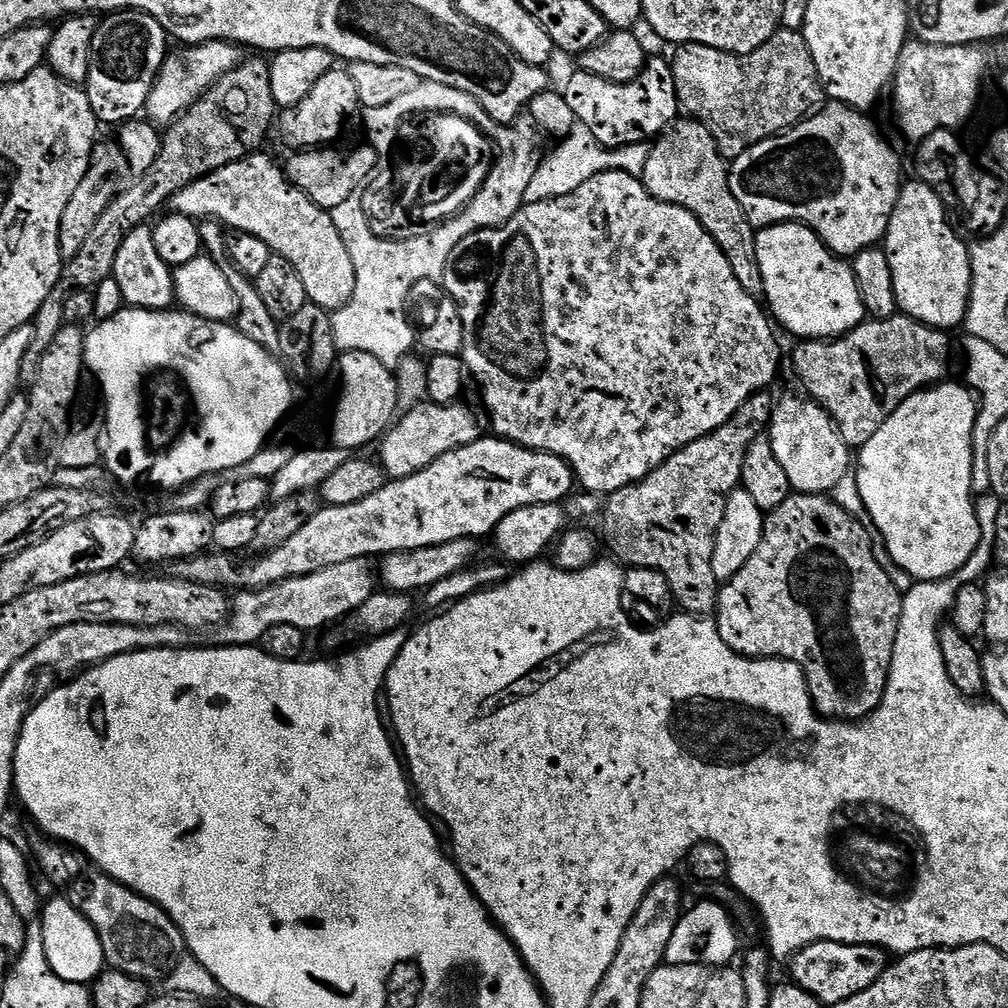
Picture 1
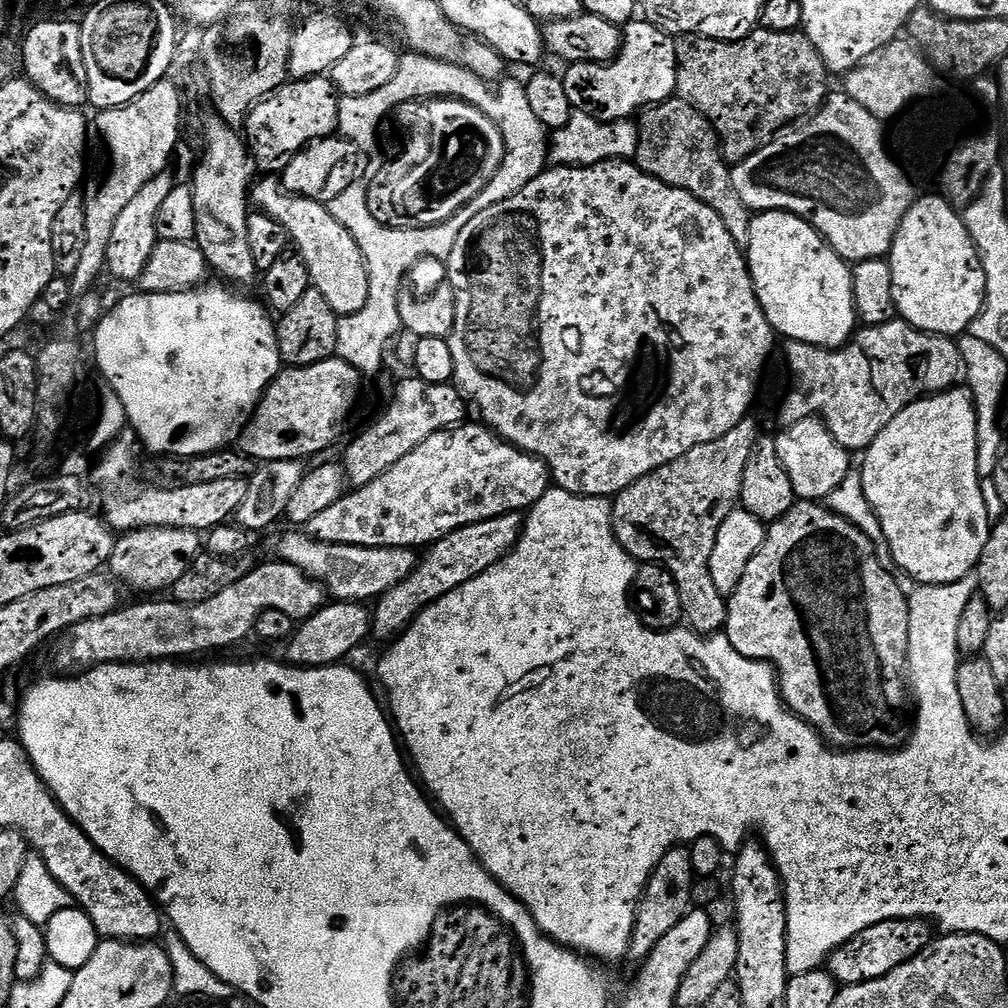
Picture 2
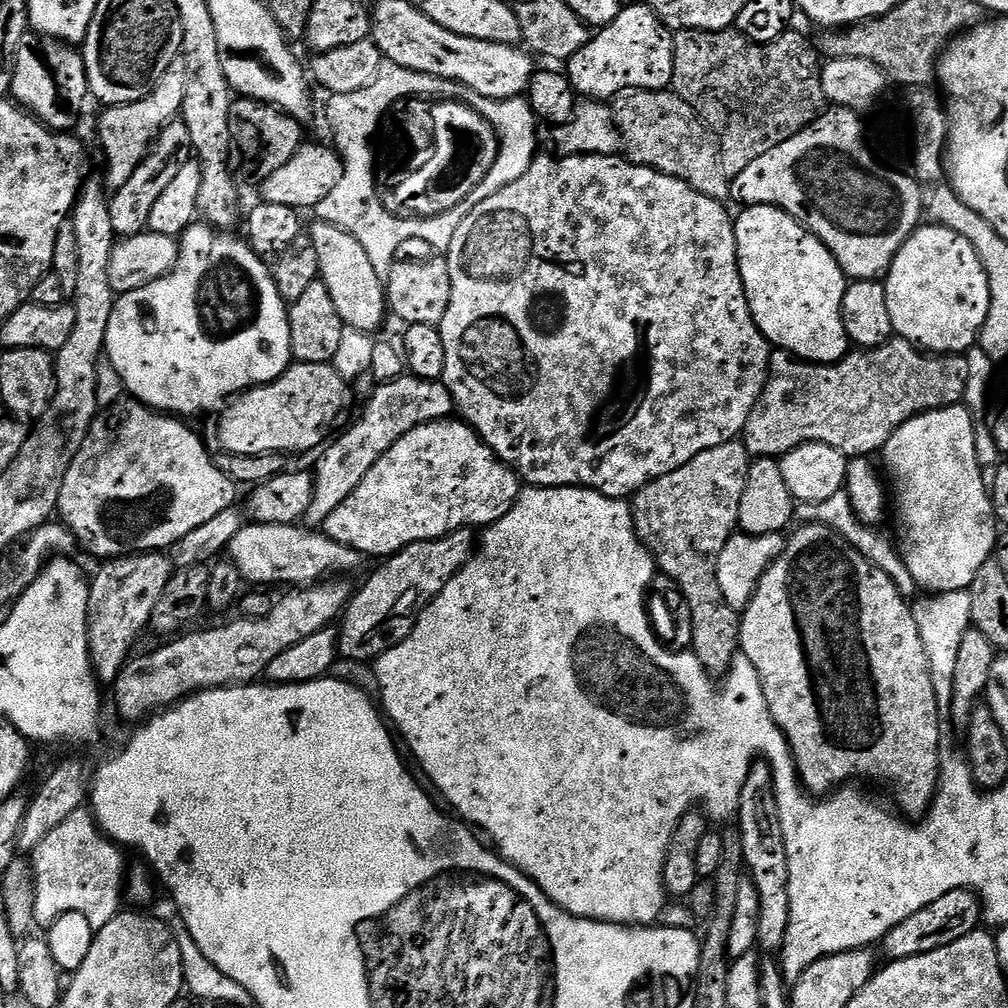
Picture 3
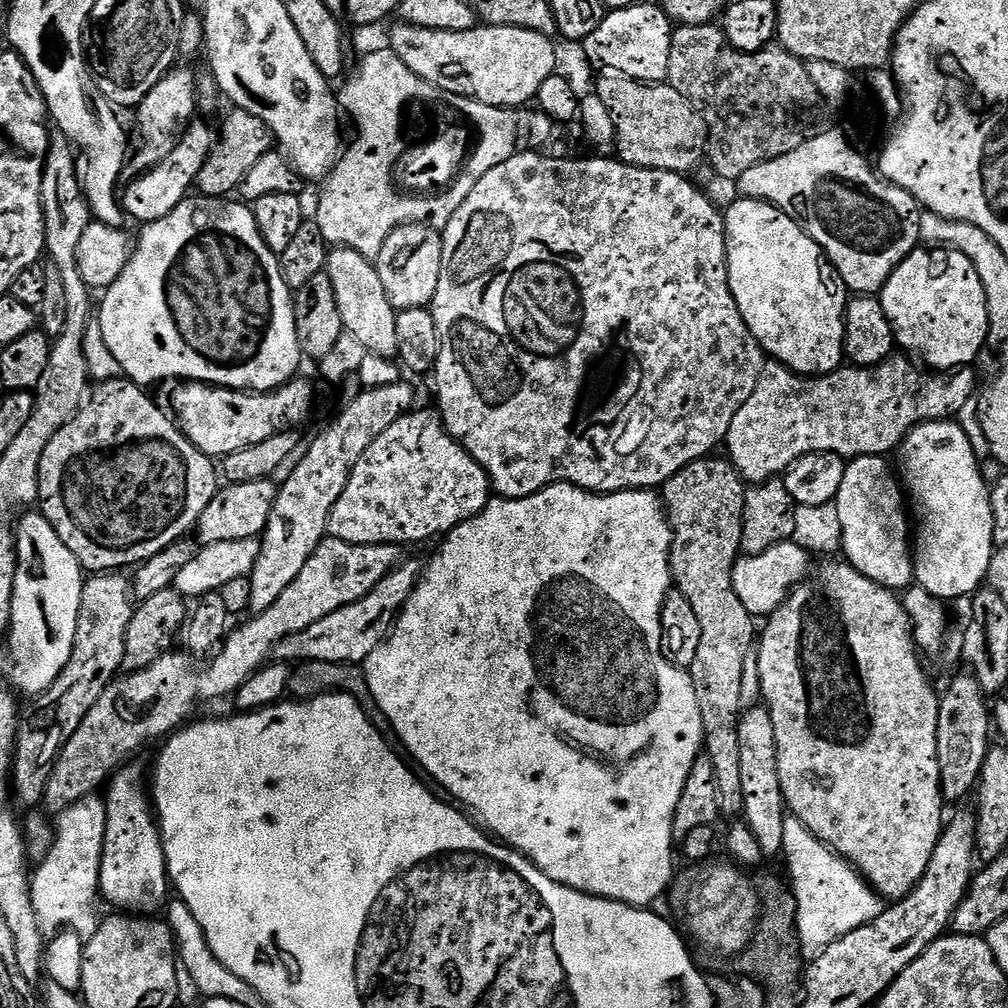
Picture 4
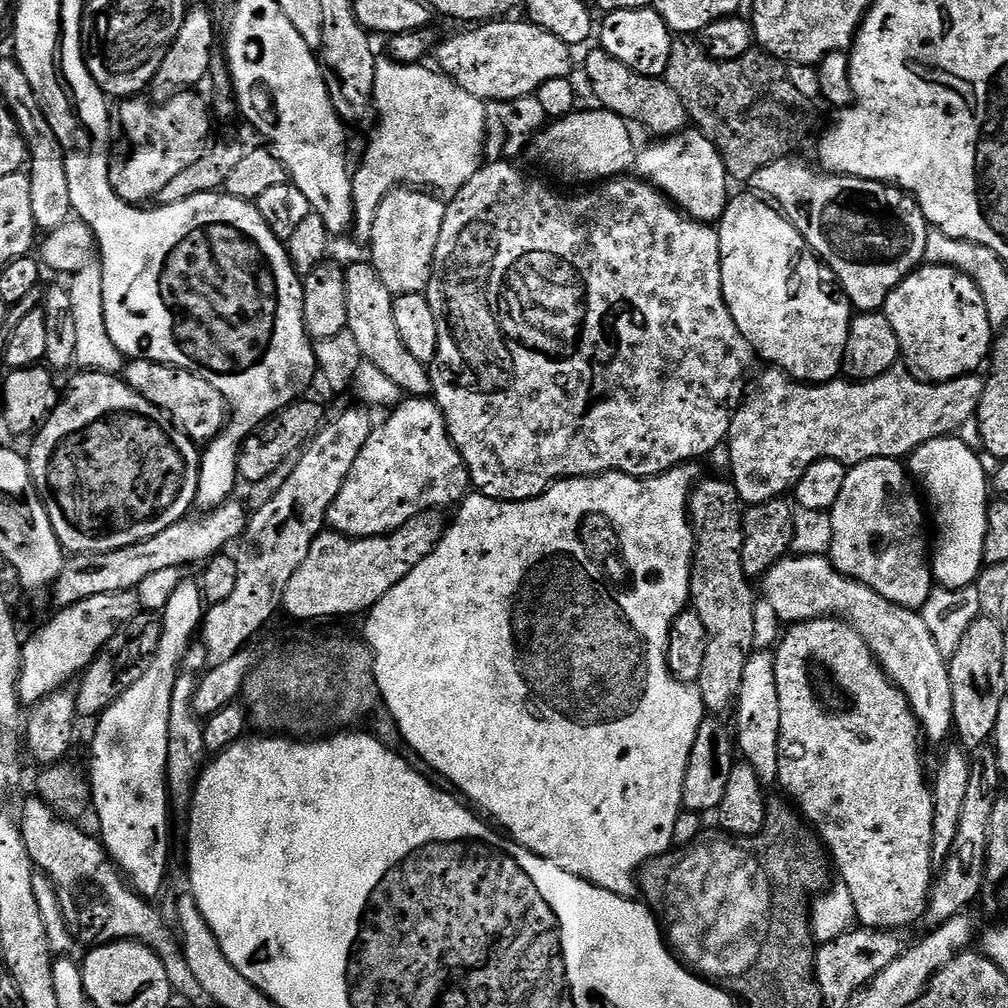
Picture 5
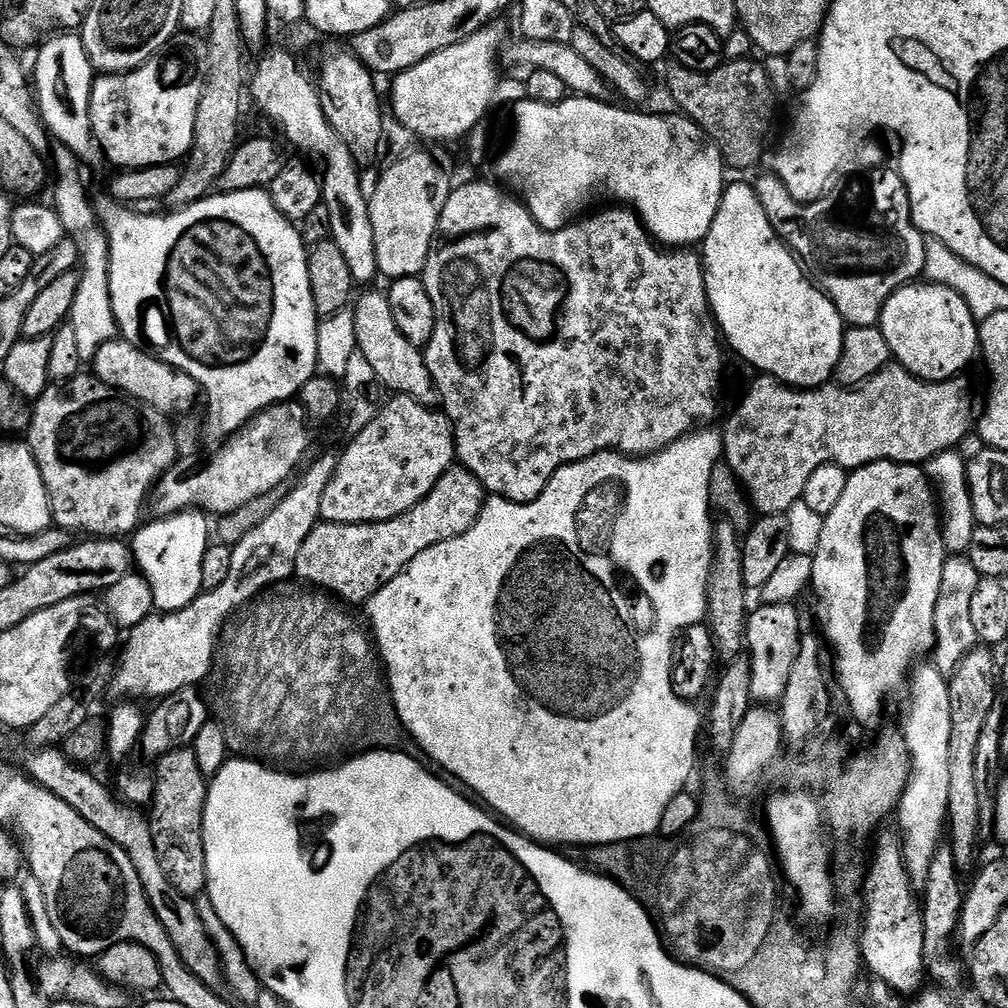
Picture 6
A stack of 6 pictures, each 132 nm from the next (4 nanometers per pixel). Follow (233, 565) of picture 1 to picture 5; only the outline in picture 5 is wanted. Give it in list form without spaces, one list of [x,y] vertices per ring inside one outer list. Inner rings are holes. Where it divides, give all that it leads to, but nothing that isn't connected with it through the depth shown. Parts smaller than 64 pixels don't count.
[[[404,398],[385,424],[373,427],[362,454],[358,454],[342,490],[338,490],[338,498],[330,506],[326,524],[342,536],[387,536],[420,512],[459,505],[469,491],[468,468],[450,438],[436,401]]]

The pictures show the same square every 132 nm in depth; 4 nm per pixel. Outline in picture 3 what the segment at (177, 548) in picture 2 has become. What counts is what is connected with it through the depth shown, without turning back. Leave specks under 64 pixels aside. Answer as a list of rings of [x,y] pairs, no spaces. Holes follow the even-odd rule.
[[[163,551],[137,552],[134,556],[122,556],[118,560],[109,560],[99,565],[100,573],[91,577],[88,590],[88,651],[94,665],[97,681],[115,682],[120,676],[120,669],[128,663],[133,655],[132,647],[143,628],[147,629],[152,622],[154,606],[170,582],[174,565],[172,558]]]

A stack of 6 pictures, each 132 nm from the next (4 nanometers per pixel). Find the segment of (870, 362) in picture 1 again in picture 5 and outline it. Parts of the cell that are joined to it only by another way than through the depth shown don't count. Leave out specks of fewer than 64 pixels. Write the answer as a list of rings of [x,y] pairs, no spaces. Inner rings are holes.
[[[904,366],[891,368],[886,374],[882,374],[873,380],[857,380],[855,382],[847,378],[837,378],[828,381],[827,384],[809,384],[792,379],[787,372],[780,371],[779,368],[769,367],[768,372],[764,372],[760,377],[751,381],[750,387],[744,393],[744,402],[736,411],[736,416],[732,420],[732,425],[728,431],[728,439],[726,441],[730,450],[730,479],[735,484],[741,501],[745,505],[751,506],[761,504],[762,502],[770,502],[771,500],[779,500],[785,494],[791,493],[795,489],[796,483],[802,478],[802,474],[810,466],[814,466],[814,462],[819,460],[837,460],[846,466],[853,464],[861,464],[867,460],[874,458],[886,458],[887,460],[900,460],[912,455],[912,451],[918,446],[922,446],[926,442],[930,442],[934,438],[942,438],[959,433],[963,424],[973,419],[977,415],[980,407],[980,396],[984,392],[984,380],[976,374],[959,376],[953,380],[941,380],[939,382],[929,382],[921,378],[915,371],[909,370]]]

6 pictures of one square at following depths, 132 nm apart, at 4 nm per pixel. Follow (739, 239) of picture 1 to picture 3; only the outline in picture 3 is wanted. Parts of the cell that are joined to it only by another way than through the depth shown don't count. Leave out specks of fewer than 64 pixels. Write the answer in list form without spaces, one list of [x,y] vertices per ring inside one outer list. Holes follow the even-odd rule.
[[[641,88],[629,90],[611,101],[610,111],[612,120],[620,132],[623,151],[633,164],[642,164],[645,168],[653,168],[656,172],[664,172],[668,176],[678,178],[694,190],[715,200],[724,202],[729,199],[730,180],[724,175],[720,165],[720,141],[712,129],[700,119],[700,115],[675,92],[671,90],[651,92]]]

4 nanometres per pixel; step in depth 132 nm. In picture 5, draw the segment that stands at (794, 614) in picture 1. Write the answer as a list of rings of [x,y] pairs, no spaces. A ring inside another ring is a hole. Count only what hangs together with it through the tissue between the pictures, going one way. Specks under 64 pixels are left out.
[[[821,618],[819,620],[801,620],[793,623],[792,628],[774,648],[776,657],[776,681],[778,682],[778,706],[782,710],[782,726],[778,742],[778,781],[784,787],[787,799],[798,809],[801,816],[808,821],[813,832],[828,849],[831,863],[840,871],[839,879],[850,890],[856,919],[863,927],[877,930],[901,930],[912,923],[923,921],[928,910],[928,898],[934,883],[934,865],[932,863],[932,843],[934,842],[934,798],[929,777],[924,777],[924,756],[920,753],[922,733],[920,722],[912,713],[908,699],[897,684],[892,683],[870,646],[843,618]]]

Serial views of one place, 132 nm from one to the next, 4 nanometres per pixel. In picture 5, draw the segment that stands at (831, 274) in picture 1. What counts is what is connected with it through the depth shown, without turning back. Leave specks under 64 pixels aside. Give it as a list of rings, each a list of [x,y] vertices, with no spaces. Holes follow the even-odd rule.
[[[747,194],[748,196],[736,196],[733,195],[731,199],[729,199],[728,205],[726,206],[726,210],[720,216],[718,221],[718,231],[720,234],[720,269],[722,270],[722,294],[724,295],[724,301],[726,302],[726,306],[730,310],[730,318],[734,318],[734,322],[738,326],[738,330],[743,334],[746,338],[746,342],[749,346],[751,346],[753,353],[757,357],[760,356],[764,360],[769,360],[767,363],[771,365],[771,367],[779,368],[782,372],[787,372],[789,376],[794,380],[798,380],[801,382],[807,382],[811,385],[813,384],[827,384],[828,381],[837,379],[841,375],[842,369],[844,367],[844,351],[846,350],[846,338],[848,337],[848,327],[850,326],[850,322],[852,321],[852,317],[854,315],[853,309],[850,307],[847,299],[843,295],[835,294],[836,296],[831,296],[830,293],[824,289],[824,276],[826,277],[825,269],[822,267],[817,255],[812,251],[811,248],[808,247],[808,244],[802,238],[802,234],[798,231],[796,227],[789,220],[786,219],[784,213],[780,211],[779,208],[773,206],[767,199],[761,198],[756,194]]]

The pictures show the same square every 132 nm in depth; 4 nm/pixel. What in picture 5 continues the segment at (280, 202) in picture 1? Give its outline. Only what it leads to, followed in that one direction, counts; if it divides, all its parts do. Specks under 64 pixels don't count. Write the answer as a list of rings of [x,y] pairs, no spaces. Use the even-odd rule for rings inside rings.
[[[371,263],[347,265],[346,310],[348,311],[347,331],[354,334],[358,350],[365,361],[373,364],[390,383],[393,389],[401,388],[404,394],[412,398],[424,398],[432,391],[432,380],[428,377],[428,368],[420,363],[398,338],[398,326],[394,326],[394,299],[392,292],[386,290],[382,278],[378,278]]]

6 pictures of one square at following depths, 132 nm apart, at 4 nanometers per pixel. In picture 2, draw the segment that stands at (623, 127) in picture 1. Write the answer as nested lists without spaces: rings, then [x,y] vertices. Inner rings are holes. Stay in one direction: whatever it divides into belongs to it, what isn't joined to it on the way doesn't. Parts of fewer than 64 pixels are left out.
[[[636,18],[623,29],[616,59],[606,64],[570,64],[566,71],[568,73],[563,73],[562,79],[566,98],[570,98],[573,109],[599,121],[627,120],[653,104],[673,99],[676,91],[676,40],[650,21]]]

